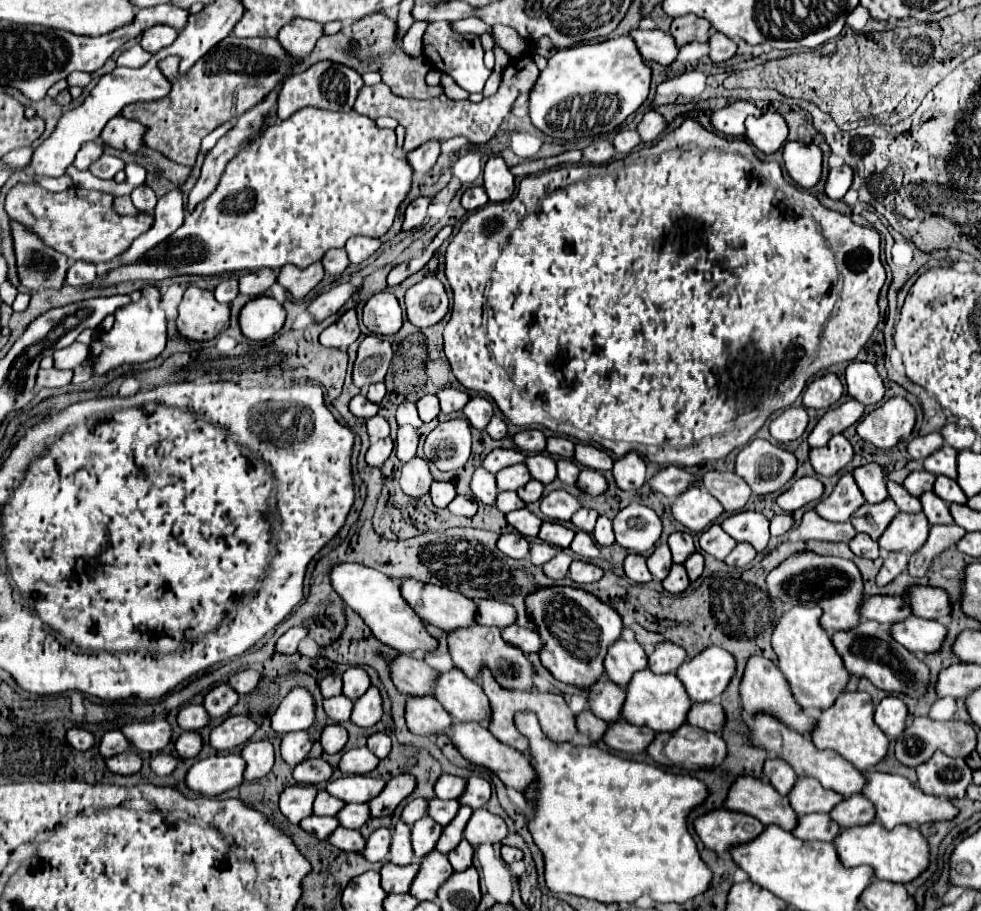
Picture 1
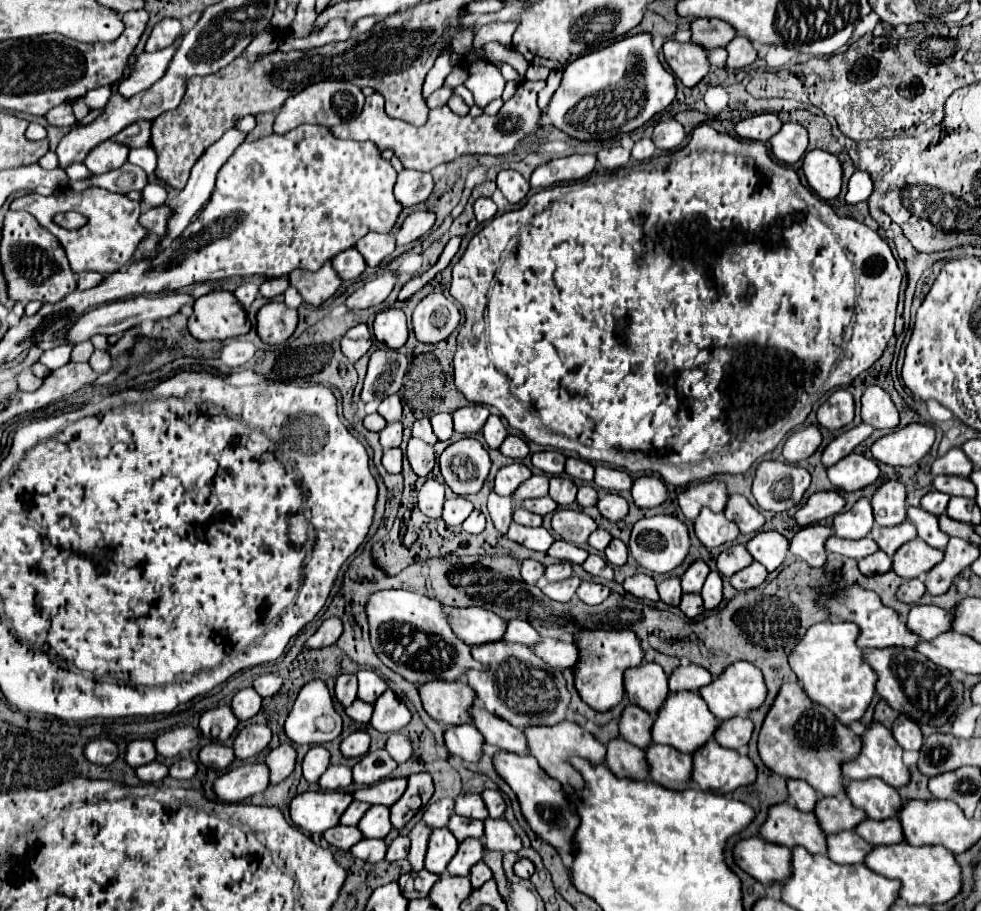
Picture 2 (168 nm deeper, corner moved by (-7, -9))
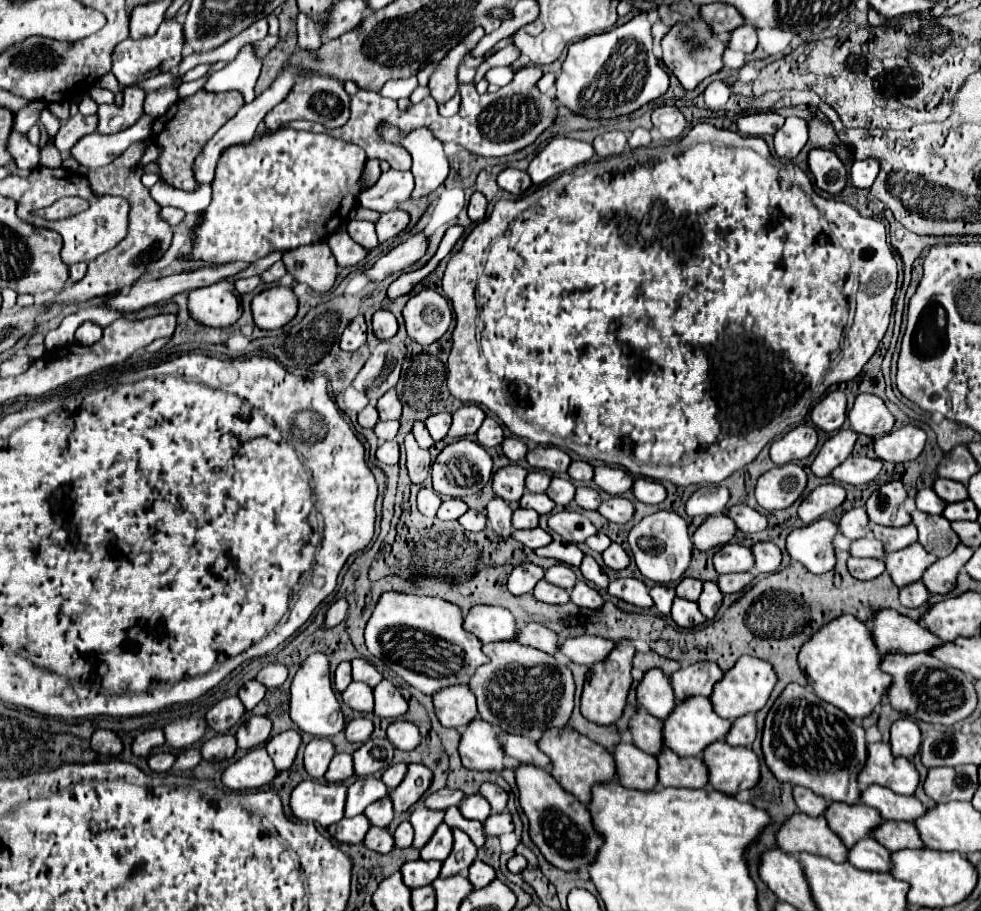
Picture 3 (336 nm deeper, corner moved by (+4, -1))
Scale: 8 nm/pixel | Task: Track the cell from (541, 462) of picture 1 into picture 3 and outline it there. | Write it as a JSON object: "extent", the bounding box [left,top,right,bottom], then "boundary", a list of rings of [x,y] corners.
{"extent":[547,478,575,506],"boundary":[[[553,478],[547,496],[559,506],[567,506],[575,498],[575,486],[563,478]]]}

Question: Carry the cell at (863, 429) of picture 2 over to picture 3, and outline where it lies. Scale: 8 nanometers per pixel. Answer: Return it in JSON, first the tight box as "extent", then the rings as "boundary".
{"extent":[811,430,857,478],"boundary":[[[839,430],[819,450],[817,458],[811,464],[811,472],[815,476],[821,476],[821,478],[829,476],[833,468],[843,464],[843,460],[847,460],[847,456],[851,456],[855,440],[857,440],[857,432],[855,430]]]}

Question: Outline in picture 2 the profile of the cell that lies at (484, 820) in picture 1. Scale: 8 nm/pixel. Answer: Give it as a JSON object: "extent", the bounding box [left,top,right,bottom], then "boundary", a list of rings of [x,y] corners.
{"extent":[484,818,522,852],"boundary":[[[486,818],[484,820],[484,848],[498,850],[498,852],[518,852],[522,848],[522,842],[504,818],[498,818],[498,820]]]}

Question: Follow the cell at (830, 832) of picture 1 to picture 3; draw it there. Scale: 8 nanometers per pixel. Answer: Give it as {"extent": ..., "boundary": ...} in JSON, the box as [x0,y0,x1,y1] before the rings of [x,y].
{"extent":[849,838,891,872],"boundary":[[[875,838],[861,840],[849,852],[849,862],[859,870],[891,872],[891,850],[883,848]]]}

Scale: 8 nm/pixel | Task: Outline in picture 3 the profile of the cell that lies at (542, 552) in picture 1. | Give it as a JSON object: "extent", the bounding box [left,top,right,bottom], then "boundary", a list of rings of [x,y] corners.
{"extent":[545,564,577,590],"boundary":[[[557,564],[557,566],[553,566],[553,568],[549,568],[545,572],[545,580],[555,584],[555,586],[559,586],[559,588],[571,590],[575,586],[575,582],[577,582],[577,576],[575,576],[575,572],[569,566]]]}

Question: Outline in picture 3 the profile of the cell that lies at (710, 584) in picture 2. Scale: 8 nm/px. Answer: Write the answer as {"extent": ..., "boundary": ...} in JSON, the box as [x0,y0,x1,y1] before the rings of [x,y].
{"extent":[699,582,723,620],"boundary":[[[705,582],[701,598],[699,598],[699,608],[707,620],[715,618],[721,602],[723,602],[723,594],[721,594],[719,586],[715,582]]]}

